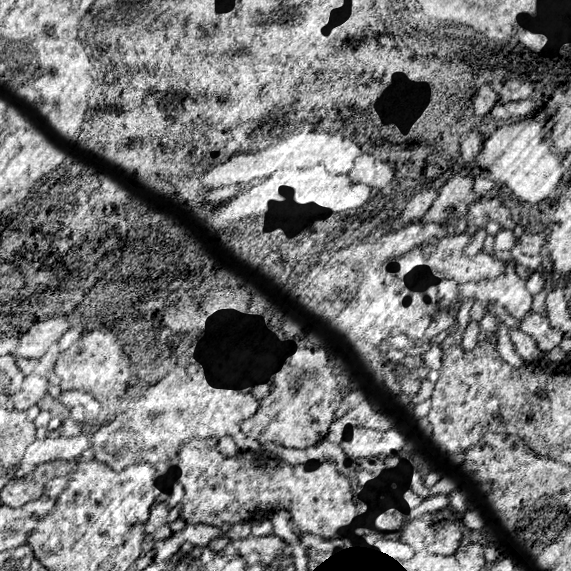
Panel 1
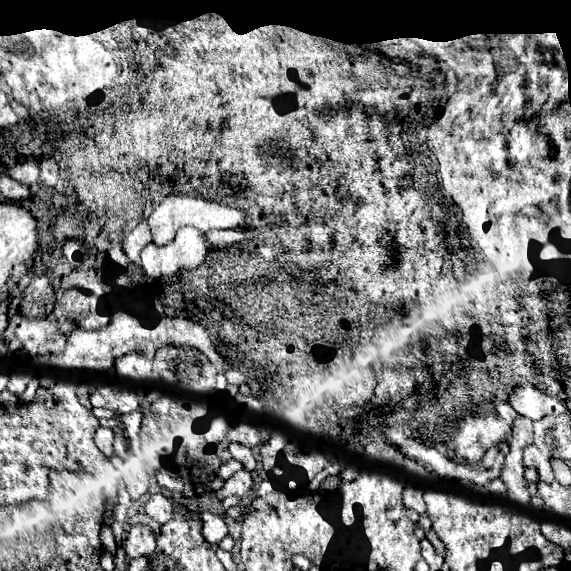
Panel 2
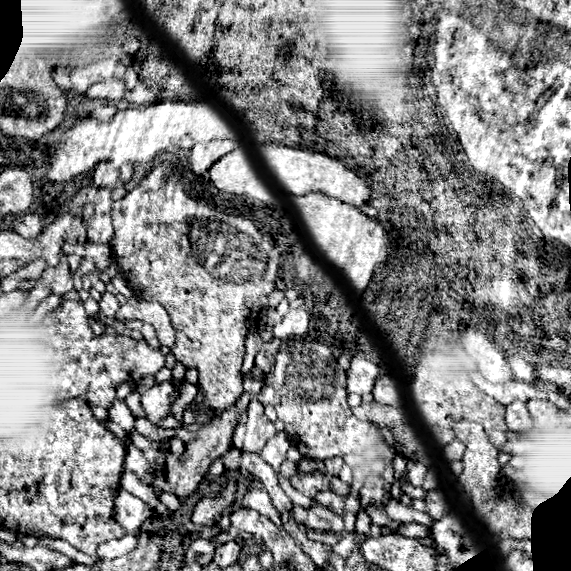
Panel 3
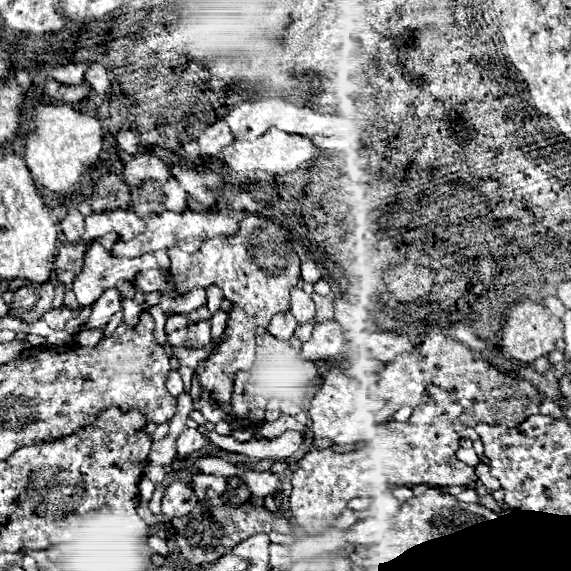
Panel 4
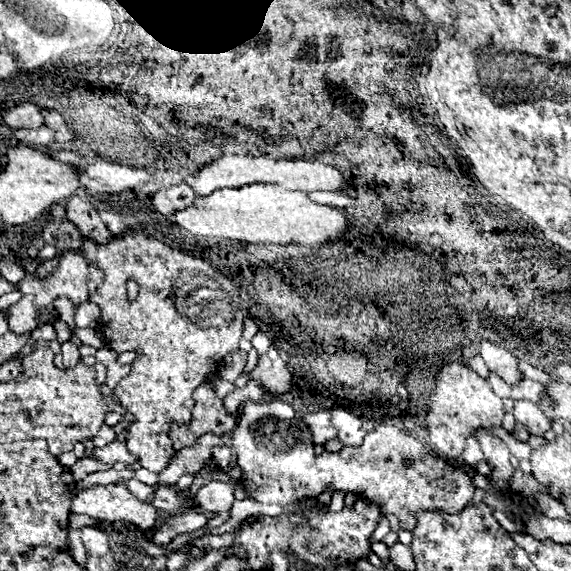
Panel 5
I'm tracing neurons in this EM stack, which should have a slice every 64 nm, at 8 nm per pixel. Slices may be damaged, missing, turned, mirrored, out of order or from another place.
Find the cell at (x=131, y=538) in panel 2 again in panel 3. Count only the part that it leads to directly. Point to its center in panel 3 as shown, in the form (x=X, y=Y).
(x=130, y=512)

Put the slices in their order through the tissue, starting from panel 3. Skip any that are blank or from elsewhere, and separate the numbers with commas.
3, 5, 1, 4, 2

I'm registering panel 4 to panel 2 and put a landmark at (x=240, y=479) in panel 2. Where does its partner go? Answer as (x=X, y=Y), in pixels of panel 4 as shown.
(x=290, y=435)

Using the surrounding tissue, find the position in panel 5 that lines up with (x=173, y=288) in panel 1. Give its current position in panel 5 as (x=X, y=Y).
(x=399, y=337)

